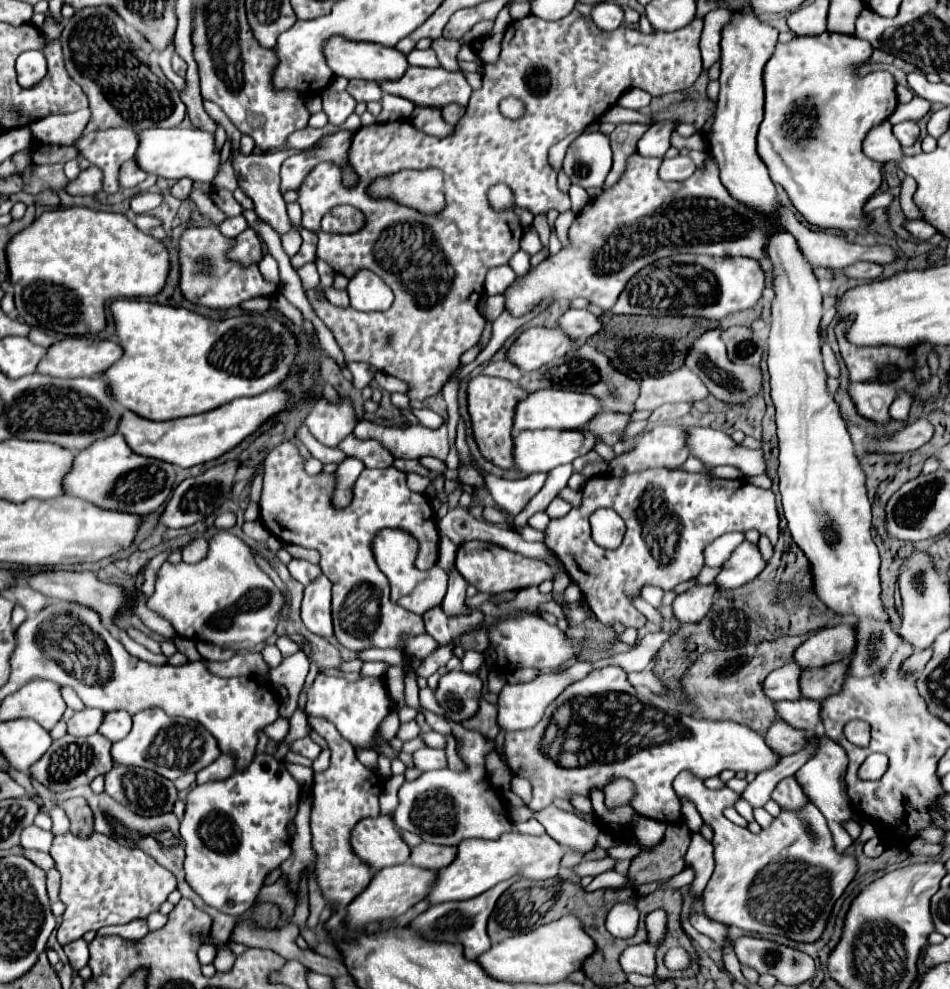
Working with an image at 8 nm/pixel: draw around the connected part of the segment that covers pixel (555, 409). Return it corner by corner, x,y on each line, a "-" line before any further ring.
538,390
532,392
526,400
516,406
514,430
534,430
534,428
556,428
556,430
576,430
586,426
598,412
602,412
602,404
592,394
566,392
566,390

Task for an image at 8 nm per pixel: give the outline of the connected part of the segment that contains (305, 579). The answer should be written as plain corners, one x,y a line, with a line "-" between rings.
294,558
290,564
288,564
288,570
290,570
290,574
292,574
292,578
296,578
300,584
308,584
308,582
312,582
312,578
316,578
316,576
320,576
322,574
322,570
320,570
320,566
316,566
316,564
310,564
310,562
306,562
306,560
298,560
298,558

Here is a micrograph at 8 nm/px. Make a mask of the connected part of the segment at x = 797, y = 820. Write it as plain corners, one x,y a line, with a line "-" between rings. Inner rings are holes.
682,770
674,780
674,790
678,796
690,798
696,804
704,822
710,824
714,830
712,844
714,844
716,870
704,890
704,900
702,900
704,912
716,922
722,922
726,926
738,926
746,932
782,934
798,942
816,942
826,928
834,902
842,896
844,888
858,872
858,862
854,856
838,854
834,850
834,840
822,812
814,804
804,806
800,814
790,814
788,810
782,810
782,814
774,818
770,828
766,828
760,834
752,834
748,828
740,828
730,820
726,820
722,814
726,808
734,806
741,798
740,794
730,788
724,786
718,792
708,790
700,778
696,778
688,770
-
804,826
810,826
814,830
814,836
810,836

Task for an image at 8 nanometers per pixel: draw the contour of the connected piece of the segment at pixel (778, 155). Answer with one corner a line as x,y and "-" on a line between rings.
824,32
824,34
818,34
818,36
794,36
790,42
786,44
780,44
776,46
776,52
774,56
768,60
766,68
764,68
764,88
766,88
766,106
764,106
764,120
760,124
760,132
757,134
757,152
760,154
760,158
767,169
770,170
770,178
778,184
782,184
782,188
788,192
794,208
812,224
812,226
818,226
822,230
838,230
838,232
848,232
848,230
856,230
856,228
862,228
868,224
868,218
864,216
862,212
862,206
864,202
876,194
876,190
880,188
882,184
882,164
880,162
872,162
868,160
868,156
864,156
862,152
862,140
866,136
866,132
884,122
896,108
898,100
896,100
896,80
890,72
878,72
878,74
866,74
866,76
858,76
858,66
865,63
872,55
873,51
848,51
848,48
872,48
870,42
862,40
862,38
856,38
856,36
848,36
848,34
830,34
830,32

